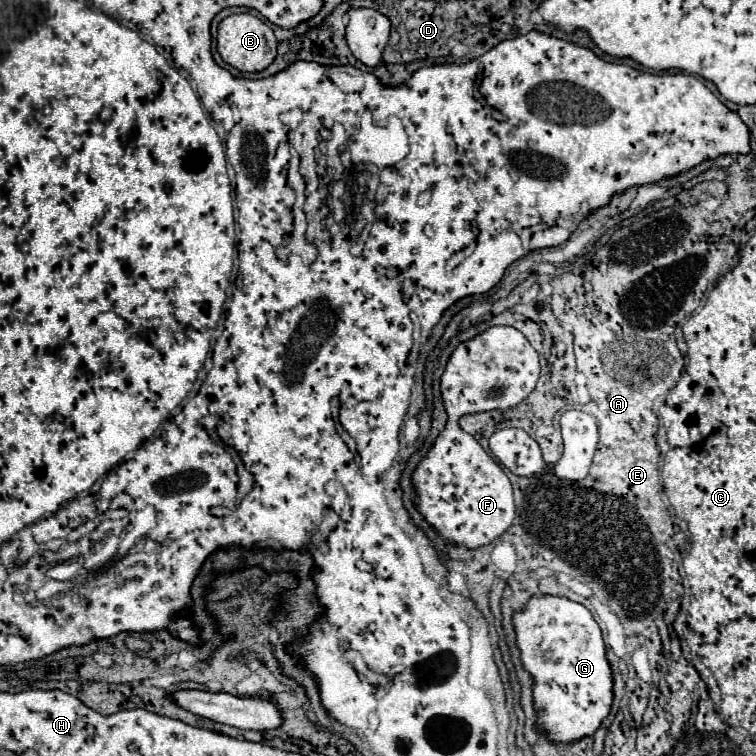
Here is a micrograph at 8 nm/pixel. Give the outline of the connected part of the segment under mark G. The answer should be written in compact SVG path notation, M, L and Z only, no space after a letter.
M537 596L525 612L513 616L517 646L525 670L535 678L533 698L539 710L537 728L555 742L575 742L591 736L609 714L613 700L611 668L605 658L605 644L591 612L567 598Z

